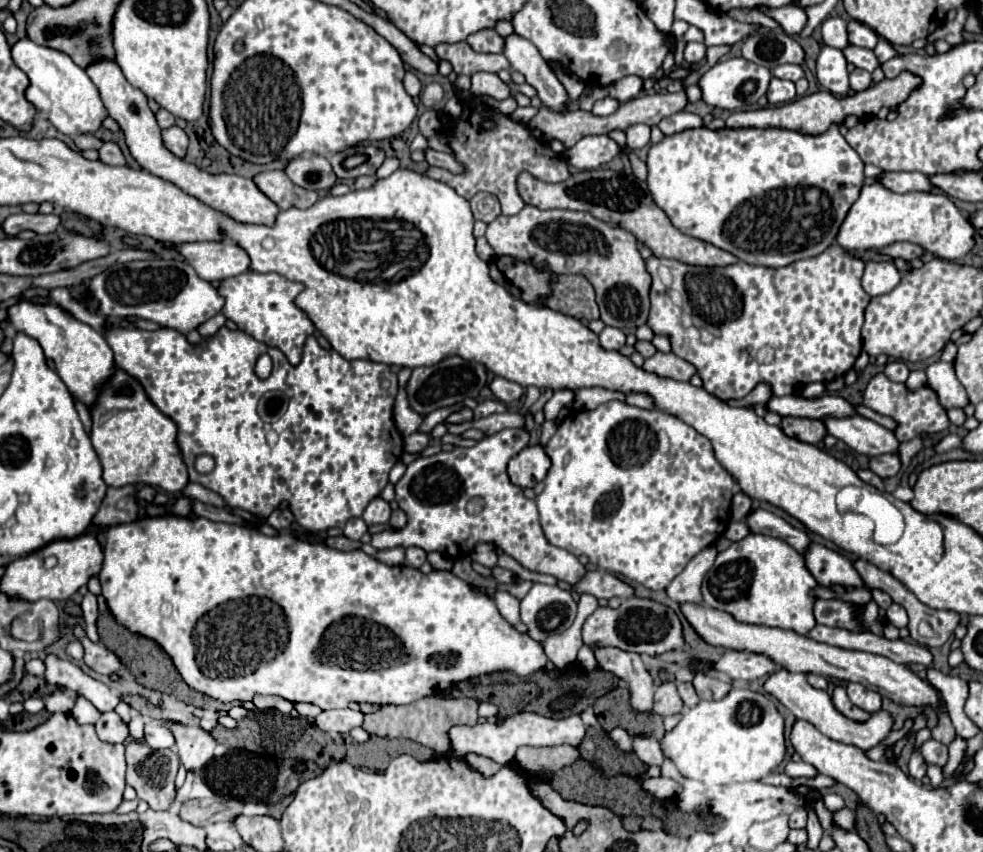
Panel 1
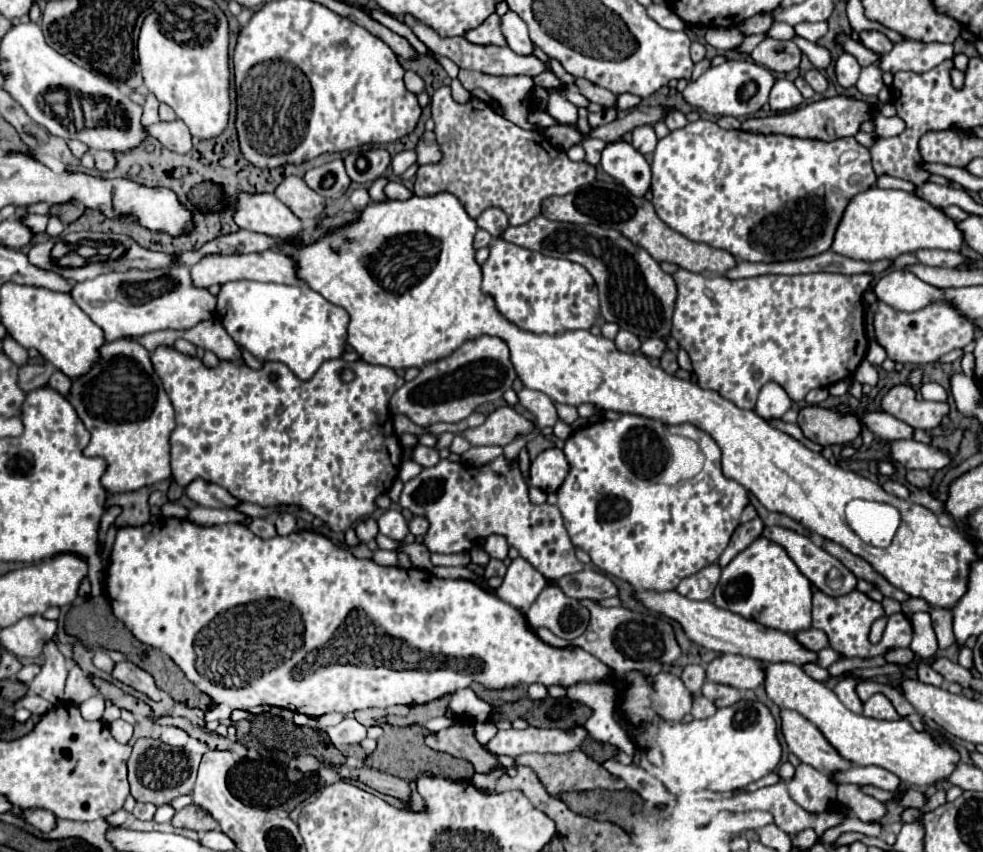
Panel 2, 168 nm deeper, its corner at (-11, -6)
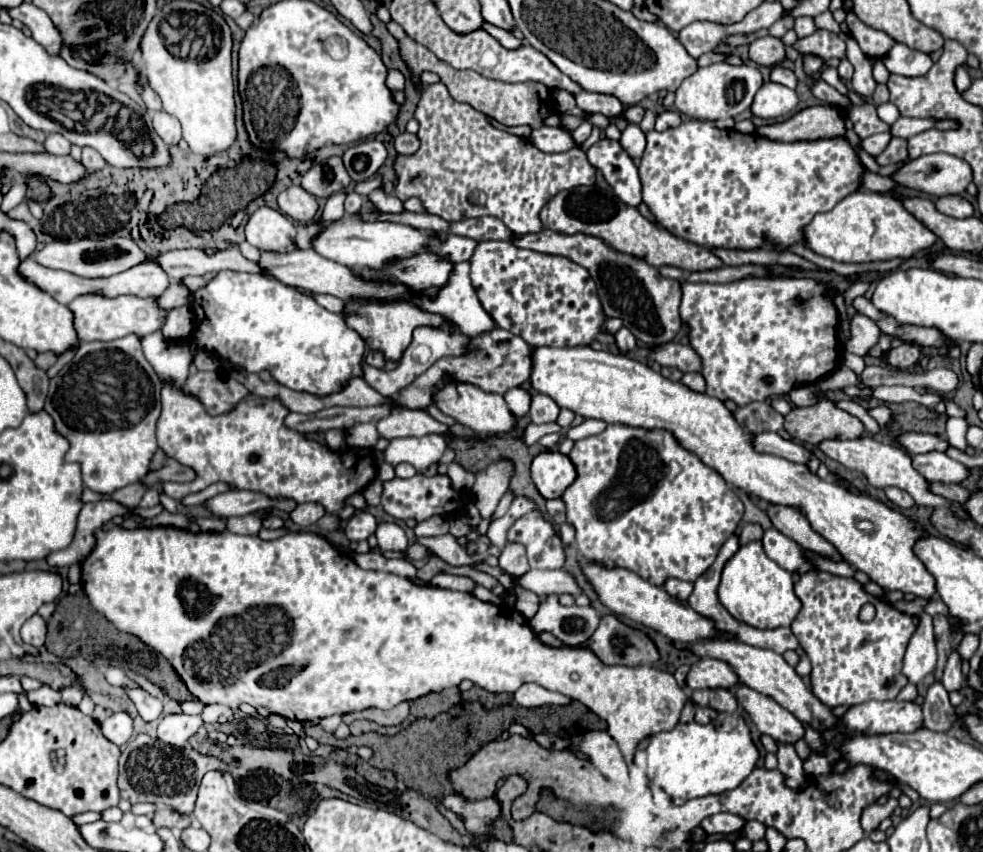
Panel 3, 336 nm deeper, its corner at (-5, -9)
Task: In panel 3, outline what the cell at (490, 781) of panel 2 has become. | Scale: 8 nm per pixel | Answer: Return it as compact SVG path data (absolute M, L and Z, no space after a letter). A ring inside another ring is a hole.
M514 735L506 741L500 739L500 741L486 743L476 755L470 757L470 761L464 767L452 771L450 779L456 793L468 799L486 799L494 795L496 783L510 775L522 775L528 781L528 791L522 797L518 797L512 805L514 819L526 819L536 811L536 803L540 801L542 789L550 789L556 797L562 797L574 803L582 801L582 803L596 803L596 805L618 805L616 785L610 783L588 761L582 761L566 751L544 749L534 739L522 737L522 735Z

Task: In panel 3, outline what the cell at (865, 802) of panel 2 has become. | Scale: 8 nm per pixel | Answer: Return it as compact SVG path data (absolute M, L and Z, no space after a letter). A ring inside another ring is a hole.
M888 799L884 805L878 805L878 803L872 803L870 807L866 807L866 811L862 811L862 829L866 833L870 833L878 828L878 825L892 815L892 811L898 807L898 801L896 799Z

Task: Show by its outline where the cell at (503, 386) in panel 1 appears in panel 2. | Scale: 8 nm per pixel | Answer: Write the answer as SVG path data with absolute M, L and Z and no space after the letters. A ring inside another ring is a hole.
M524 388L518 392L518 398L520 398L520 404L524 408L528 408L528 412L536 418L536 424L540 428L556 424L558 414L554 408L554 400L550 396L546 396L544 392L538 392L538 390Z

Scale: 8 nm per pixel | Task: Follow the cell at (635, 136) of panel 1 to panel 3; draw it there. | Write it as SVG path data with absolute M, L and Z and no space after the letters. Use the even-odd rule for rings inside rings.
M630 123L630 125L622 131L620 145L624 147L624 151L626 151L632 159L640 159L640 157L642 157L642 151L646 149L646 135L644 135L644 131L640 129L640 125Z

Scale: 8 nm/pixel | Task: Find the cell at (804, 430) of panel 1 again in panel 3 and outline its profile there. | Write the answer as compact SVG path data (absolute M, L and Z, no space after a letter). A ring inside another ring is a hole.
M828 399L812 407L792 407L784 419L784 429L800 443L810 445L826 439L858 439L864 431L864 425L854 415L840 411Z

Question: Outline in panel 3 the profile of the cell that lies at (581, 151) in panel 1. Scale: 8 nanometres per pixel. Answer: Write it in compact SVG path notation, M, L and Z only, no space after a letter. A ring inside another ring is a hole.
M538 127L532 131L530 141L540 151L546 151L546 153L562 153L562 151L570 151L578 147L572 133L558 127Z

